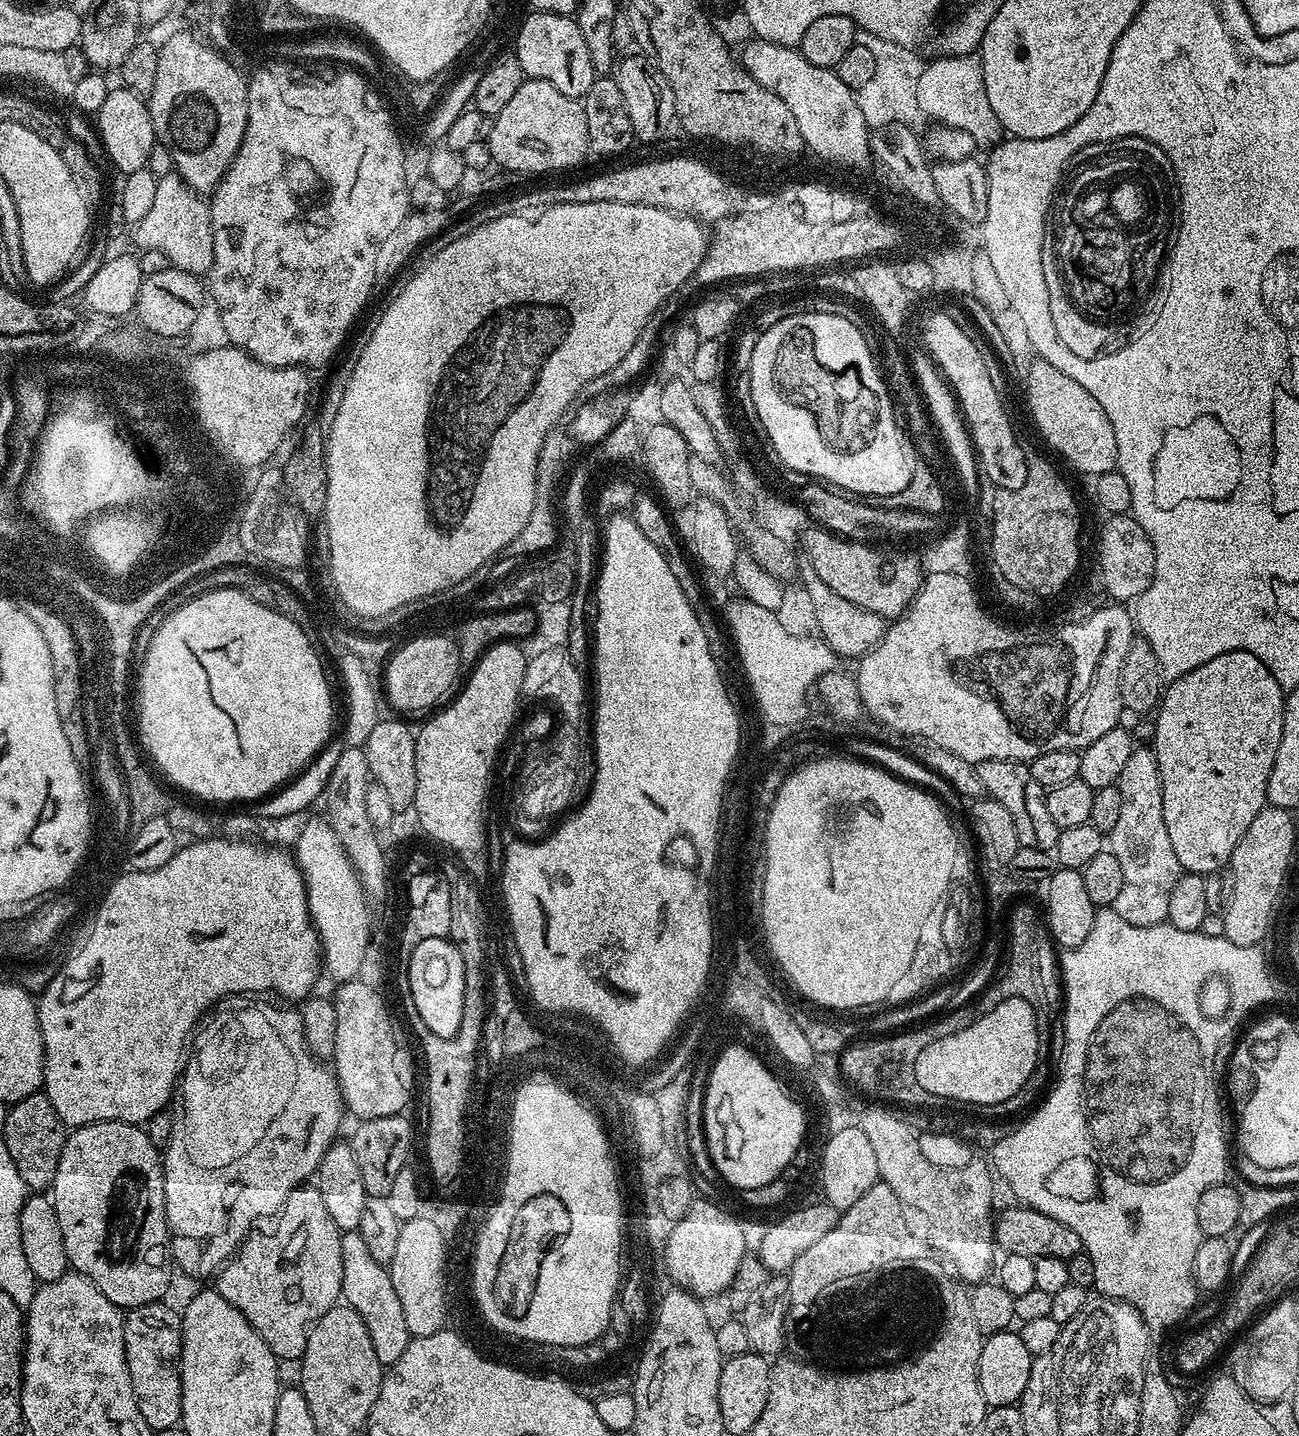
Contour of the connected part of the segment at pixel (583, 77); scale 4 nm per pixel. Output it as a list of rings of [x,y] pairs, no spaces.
[[[537,11],[525,15],[517,30],[517,56],[525,77],[550,82],[567,96],[583,98],[598,79],[590,62],[590,50],[582,42],[582,30],[578,30],[572,16]]]

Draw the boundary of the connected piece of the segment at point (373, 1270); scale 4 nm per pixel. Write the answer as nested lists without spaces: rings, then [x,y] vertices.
[[[359,1230],[345,1232],[342,1235],[342,1290],[340,1294],[343,1303],[358,1310],[358,1314],[366,1322],[366,1328],[370,1330],[370,1342],[374,1342],[374,1354],[378,1354],[378,1358],[385,1361],[402,1358],[402,1353],[406,1351],[406,1346],[413,1337],[410,1334],[410,1326],[406,1326],[402,1302],[398,1302],[398,1294],[394,1291],[394,1282],[390,1278],[387,1267],[378,1263],[377,1259],[370,1254],[369,1247],[366,1246],[365,1239],[362,1238]]]

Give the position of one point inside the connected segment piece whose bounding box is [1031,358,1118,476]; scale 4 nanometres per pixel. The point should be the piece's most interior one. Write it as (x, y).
(1073, 422)

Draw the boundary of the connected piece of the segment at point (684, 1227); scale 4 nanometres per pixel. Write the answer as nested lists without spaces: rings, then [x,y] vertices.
[[[696,1198],[685,1217],[673,1228],[664,1249],[666,1268],[679,1287],[698,1298],[725,1293],[734,1283],[744,1256],[744,1228],[724,1208]]]

